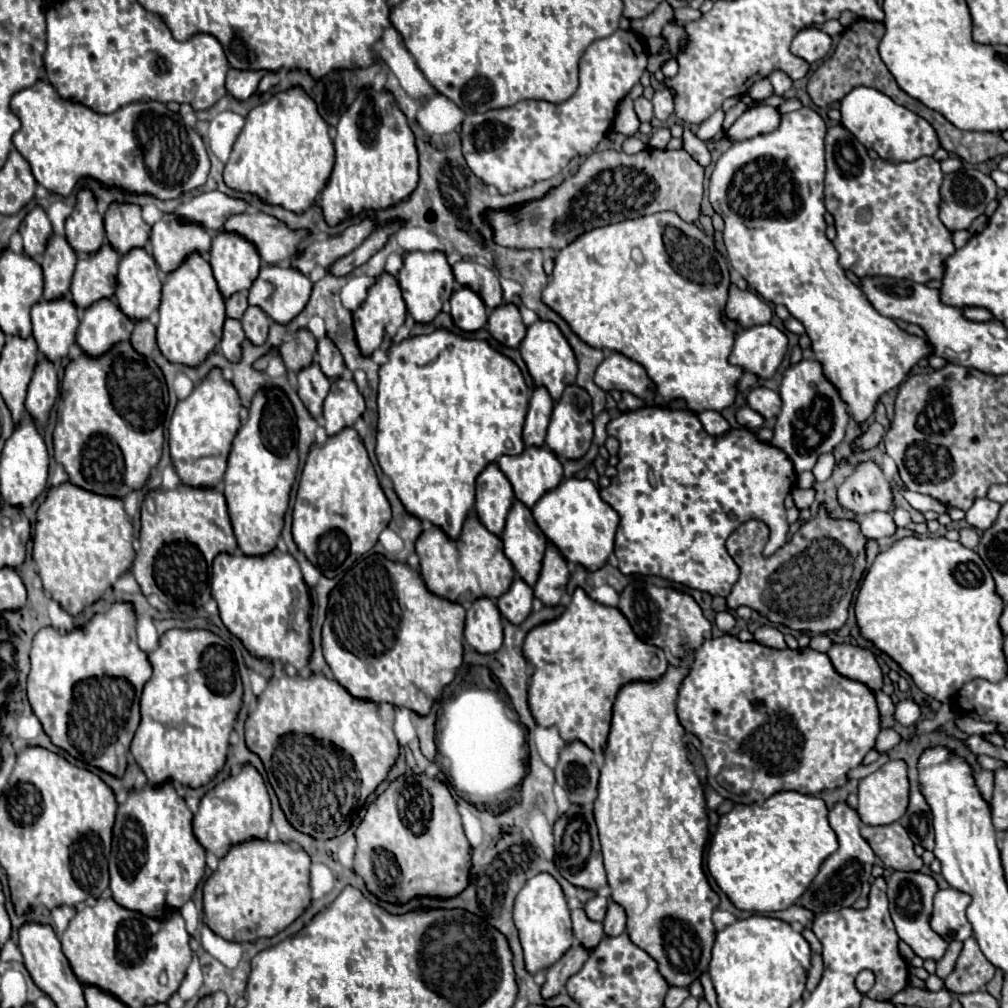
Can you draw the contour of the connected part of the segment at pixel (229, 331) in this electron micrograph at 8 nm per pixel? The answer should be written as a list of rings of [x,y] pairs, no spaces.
[[[228,318],[224,322],[224,334],[220,342],[220,352],[228,362],[240,362],[242,360],[242,344],[246,336],[242,330],[242,324],[238,320]]]

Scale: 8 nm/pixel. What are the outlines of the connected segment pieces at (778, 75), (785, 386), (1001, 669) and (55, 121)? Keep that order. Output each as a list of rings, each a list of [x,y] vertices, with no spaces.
[[[781,70],[772,72],[768,79],[774,88],[774,95],[777,96],[784,95],[784,93],[789,90],[793,84],[791,78]]]
[[[800,360],[796,366],[790,366],[784,372],[780,398],[782,412],[776,418],[774,438],[770,444],[786,450],[794,462],[794,470],[812,470],[816,458],[824,452],[832,452],[834,446],[844,438],[844,430],[850,420],[846,404],[840,400],[838,390],[824,378],[822,366],[816,360]]]
[[[908,536],[880,552],[860,582],[854,606],[862,638],[888,654],[912,676],[914,684],[926,696],[942,704],[950,702],[960,686],[974,678],[998,682],[1006,676],[1006,660],[1002,652],[1004,636],[998,626],[1002,608],[1004,604],[994,590],[992,574],[980,556],[960,542],[950,542],[944,536]]]
[[[36,82],[34,86],[14,94],[10,108],[22,122],[22,128],[14,134],[12,142],[30,162],[36,182],[52,194],[66,198],[82,178],[94,178],[104,188],[120,188],[130,194],[148,194],[158,200],[172,200],[202,186],[208,178],[210,158],[204,140],[194,128],[184,124],[180,114],[170,112],[162,102],[132,102],[114,114],[104,116],[82,104],[58,98],[56,90],[48,82]]]

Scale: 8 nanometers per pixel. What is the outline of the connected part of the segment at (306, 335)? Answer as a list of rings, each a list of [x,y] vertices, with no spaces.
[[[300,330],[300,332],[296,332],[296,338],[290,342],[284,342],[278,348],[278,352],[280,352],[288,372],[300,372],[302,368],[306,368],[314,362],[316,338],[308,330]]]

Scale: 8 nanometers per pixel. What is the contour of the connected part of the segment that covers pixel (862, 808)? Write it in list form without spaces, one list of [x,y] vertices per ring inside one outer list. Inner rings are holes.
[[[890,760],[876,772],[860,780],[858,786],[858,814],[868,826],[884,826],[900,820],[908,808],[908,772],[902,760]]]

